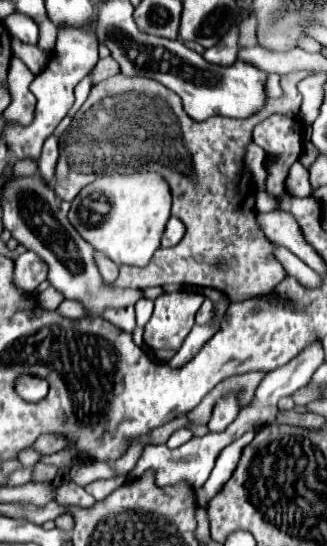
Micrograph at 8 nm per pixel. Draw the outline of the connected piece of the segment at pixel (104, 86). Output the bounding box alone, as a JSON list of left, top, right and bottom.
[54,72,310,302]

